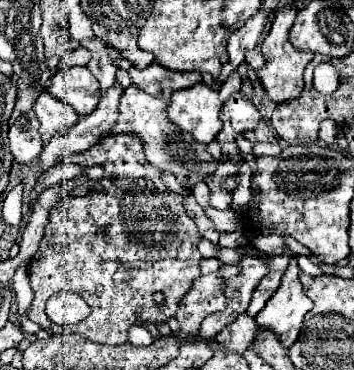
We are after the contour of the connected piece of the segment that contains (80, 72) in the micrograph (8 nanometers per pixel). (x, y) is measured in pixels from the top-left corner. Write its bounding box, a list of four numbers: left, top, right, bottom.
[48,67,100,115]

